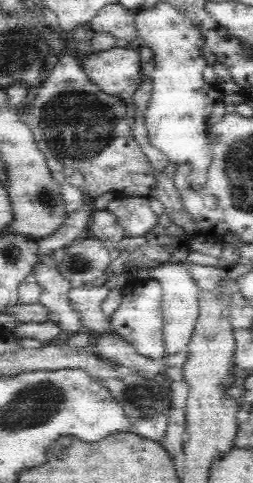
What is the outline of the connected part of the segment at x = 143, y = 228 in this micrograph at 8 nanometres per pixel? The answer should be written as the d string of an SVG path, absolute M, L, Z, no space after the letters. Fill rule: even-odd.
M119 195L117 201L107 205L107 211L113 213L127 231L127 237L141 237L153 231L159 223L159 217L151 209L149 197L127 197Z

